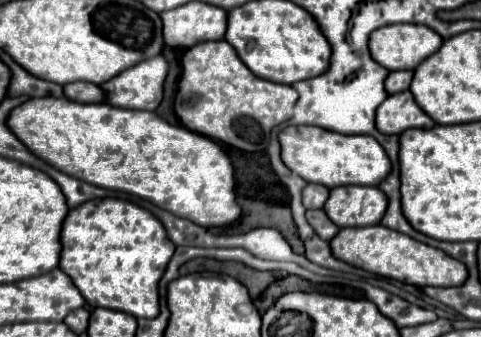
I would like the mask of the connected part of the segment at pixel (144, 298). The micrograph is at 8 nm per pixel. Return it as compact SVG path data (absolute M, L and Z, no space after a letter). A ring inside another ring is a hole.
M120 198L90 200L70 210L70 214L64 220L60 268L72 278L72 282L78 286L78 290L90 306L122 310L136 318L156 318L160 312L158 282L174 254L174 248L176 246L170 242L162 222L158 222L158 218L150 214L150 210Z

